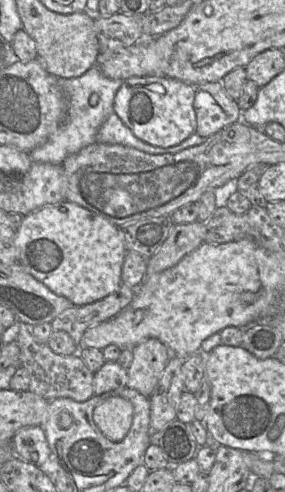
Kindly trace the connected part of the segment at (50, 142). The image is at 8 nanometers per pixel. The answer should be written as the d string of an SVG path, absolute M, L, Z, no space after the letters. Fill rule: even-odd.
M95 64L86 73L75 78L58 77L58 84L64 92L67 111L61 126L49 137L46 143L30 151L34 162L62 164L70 155L97 142L97 134L102 124L114 112L114 98L124 80L106 77ZM97 93L99 102L92 106L90 95Z

